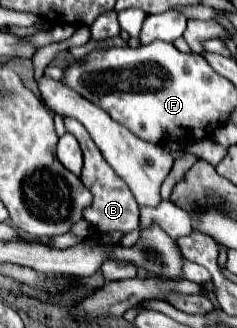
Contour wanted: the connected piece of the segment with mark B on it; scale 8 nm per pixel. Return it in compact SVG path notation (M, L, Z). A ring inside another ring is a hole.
M67 117L65 119L65 127L71 135L75 135L75 139L81 145L83 157L85 157L85 165L81 171L81 181L83 185L91 191L93 195L93 203L89 205L89 209L85 209L83 219L99 233L111 233L111 231L121 231L121 233L129 233L133 229L139 227L139 207L135 203L135 197L131 193L131 189L125 185L125 181L113 171L113 167L103 159L103 155L99 153L97 145L93 143L93 139L89 137L87 129L77 121Z

